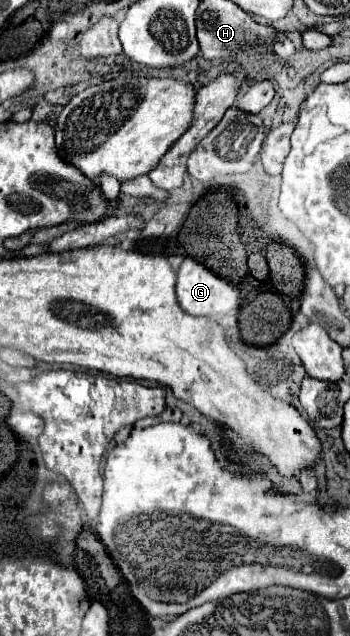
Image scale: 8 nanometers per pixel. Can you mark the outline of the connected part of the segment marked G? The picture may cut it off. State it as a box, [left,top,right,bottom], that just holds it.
[176,259,238,319]

